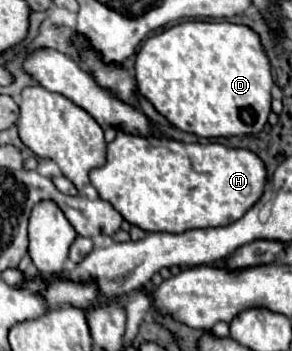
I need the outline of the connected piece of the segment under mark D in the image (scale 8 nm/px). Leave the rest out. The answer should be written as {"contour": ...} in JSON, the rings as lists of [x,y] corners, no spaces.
{"contour":[[[181,22],[151,36],[137,52],[135,78],[139,92],[179,130],[205,138],[217,136],[245,136],[259,134],[267,124],[271,112],[271,90],[275,80],[271,76],[269,58],[261,46],[255,30],[233,22]]]}

